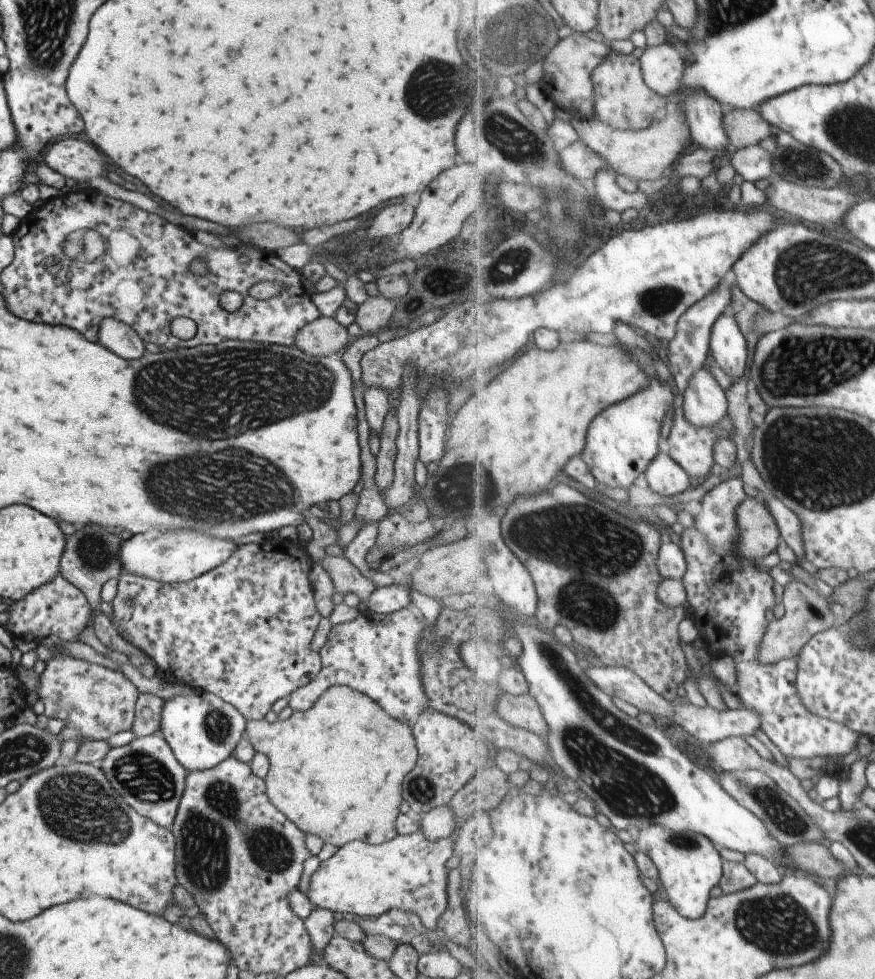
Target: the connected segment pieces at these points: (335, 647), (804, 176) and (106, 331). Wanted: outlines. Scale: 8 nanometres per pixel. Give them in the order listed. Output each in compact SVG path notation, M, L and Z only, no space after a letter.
M411 607L391 614L371 613L365 610L349 622L333 625L318 651L320 658L318 673L312 681L294 690L288 696L288 706L293 711L307 710L314 705L325 689L333 685L345 685L366 694L393 718L411 724L416 716L428 706L422 690L423 686L420 683L420 655L416 650L416 644L420 641L422 624L423 617Z
M772 128L773 138L776 141L776 149L772 151L774 172L777 179L785 179L789 182L818 189L834 189L842 184L842 166L828 152L810 147L797 140L792 134Z
M105 317L100 320L97 340L107 350L115 352L121 358L139 358L143 352L141 337L124 322L116 318Z

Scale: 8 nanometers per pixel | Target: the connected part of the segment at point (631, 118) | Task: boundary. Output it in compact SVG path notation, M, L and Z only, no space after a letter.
M613 50L594 70L594 116L593 118L616 129L643 130L661 118L668 105L668 97L660 95L645 82L640 58L621 55Z

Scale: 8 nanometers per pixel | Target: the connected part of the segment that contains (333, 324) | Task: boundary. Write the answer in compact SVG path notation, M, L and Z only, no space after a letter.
M320 316L295 335L293 346L309 356L336 356L351 340L347 329L333 317Z

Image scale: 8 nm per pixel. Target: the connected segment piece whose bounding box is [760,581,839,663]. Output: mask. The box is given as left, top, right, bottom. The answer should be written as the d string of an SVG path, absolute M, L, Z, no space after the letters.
M793 581L784 586L778 611L774 612L762 642L760 659L764 663L774 663L779 659L798 658L803 647L816 635L837 625L839 620L831 612L829 600L804 582Z

